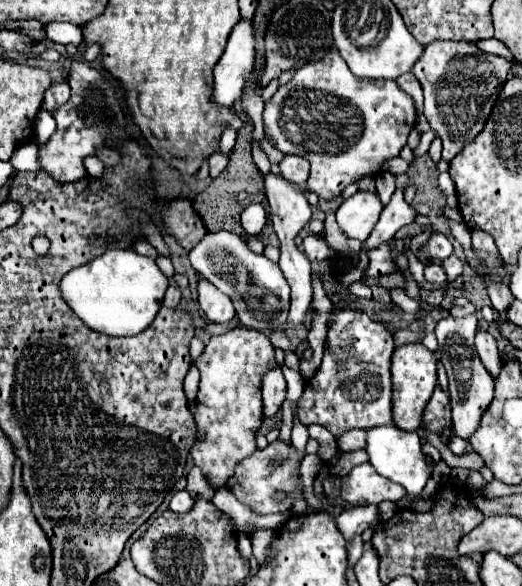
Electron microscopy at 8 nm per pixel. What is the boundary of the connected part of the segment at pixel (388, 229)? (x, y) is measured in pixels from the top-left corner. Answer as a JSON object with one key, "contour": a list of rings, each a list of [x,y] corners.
{"contour":[[[395,190],[389,206],[381,212],[381,218],[379,218],[377,226],[373,228],[371,236],[365,240],[363,250],[365,250],[365,248],[373,250],[373,248],[377,248],[381,242],[391,240],[399,228],[403,228],[403,226],[407,226],[407,224],[413,222],[415,214],[417,214],[417,212],[403,200],[403,190]]]}

